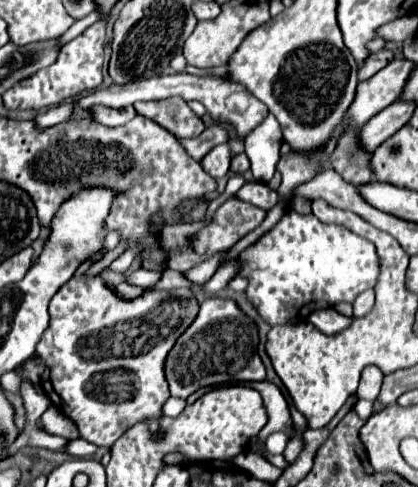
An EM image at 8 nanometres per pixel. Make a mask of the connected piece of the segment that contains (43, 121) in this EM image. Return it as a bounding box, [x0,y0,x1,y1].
[34,102,72,130]

